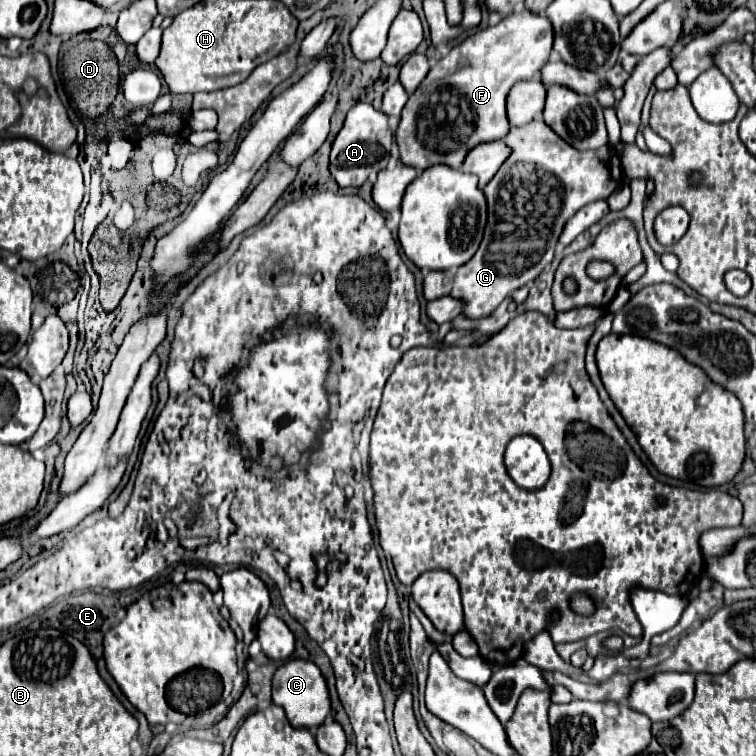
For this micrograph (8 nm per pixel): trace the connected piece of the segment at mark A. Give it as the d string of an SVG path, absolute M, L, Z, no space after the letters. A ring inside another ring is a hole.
M370 103L354 105L348 115L342 131L338 133L332 153L330 153L330 173L338 181L340 187L360 187L372 171L380 171L386 167L392 147L392 129L388 125L388 115L374 109Z

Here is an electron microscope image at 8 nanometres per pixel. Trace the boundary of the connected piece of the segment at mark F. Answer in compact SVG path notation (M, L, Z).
M524 9L522 13L512 13L498 25L486 27L456 45L446 57L438 61L438 65L430 69L430 73L410 95L410 101L402 111L402 121L396 129L400 163L410 165L418 171L424 171L432 165L448 165L452 169L460 169L466 153L472 147L476 147L478 143L502 139L510 129L506 117L506 95L516 81L538 77L542 63L546 63L550 55L552 39L554 29L550 27L550 21L544 15L534 15Z

